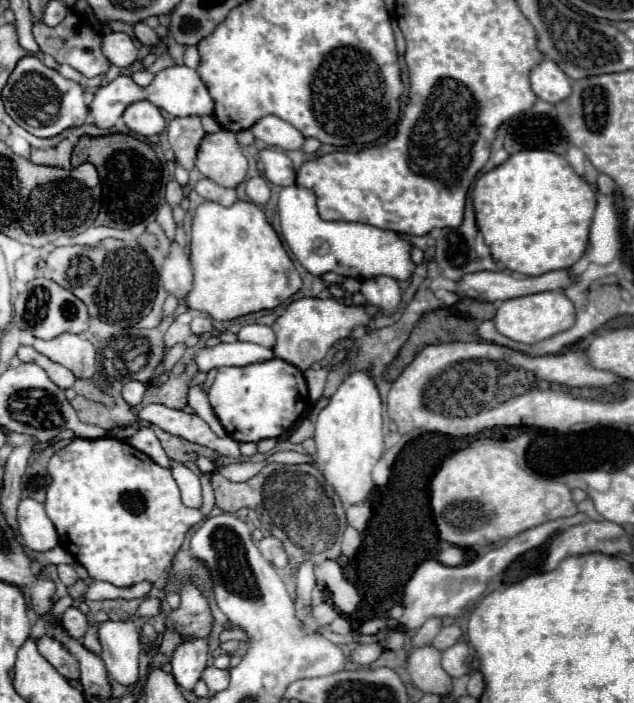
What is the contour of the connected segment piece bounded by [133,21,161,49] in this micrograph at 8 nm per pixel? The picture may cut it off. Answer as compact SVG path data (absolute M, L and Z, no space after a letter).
M141 21L141 23L133 25L133 29L135 29L135 37L137 37L143 45L147 45L147 47L151 47L151 49L155 49L155 47L159 47L159 45L161 45L161 41L159 41L157 33L155 33L151 27L147 27L147 23L145 23L145 21Z

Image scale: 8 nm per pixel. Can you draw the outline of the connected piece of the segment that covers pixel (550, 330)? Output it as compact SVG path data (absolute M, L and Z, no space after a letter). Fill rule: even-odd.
M545 291L545 293L535 293L535 295L525 295L525 297L503 301L493 321L495 321L495 329L513 341L539 343L561 331L567 331L575 323L575 309L573 309L573 303L563 293Z

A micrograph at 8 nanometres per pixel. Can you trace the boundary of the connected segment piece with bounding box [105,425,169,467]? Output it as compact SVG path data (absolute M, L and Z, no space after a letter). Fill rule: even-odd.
M137 425L137 431L135 431L131 437L119 437L119 435L115 435L111 429L105 433L105 437L117 437L117 439L133 445L137 451L145 453L147 457L151 457L157 465L169 467L169 457L167 457L167 453L163 451L159 439L155 437L155 433L153 433L153 429L151 429L149 425Z

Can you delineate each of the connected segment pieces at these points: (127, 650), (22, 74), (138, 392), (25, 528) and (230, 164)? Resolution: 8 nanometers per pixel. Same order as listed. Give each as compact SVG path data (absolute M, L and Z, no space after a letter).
M133 617L125 621L99 623L99 641L103 647L101 659L109 675L121 685L135 685L139 681L139 633Z
M35 55L21 57L21 61L15 65L13 73L9 75L1 97L3 97L3 105L5 105L5 111L9 113L9 117L35 137L55 137L61 131L65 131L69 127L79 127L87 121L87 105L83 99L83 89L75 81L61 77L59 71L45 67Z
M127 381L125 385L123 385L123 389L121 389L121 395L123 395L123 399L131 405L131 407L135 407L135 405L139 405L141 401L143 401L143 393L147 391L147 385L145 383L139 383L139 381Z
M23 499L17 511L19 531L23 535L23 543L31 551L49 551L59 545L57 531L51 519L45 513L45 507L35 499Z
M227 129L203 137L195 165L207 179L231 189L235 189L247 175L247 159L241 153L235 133Z

